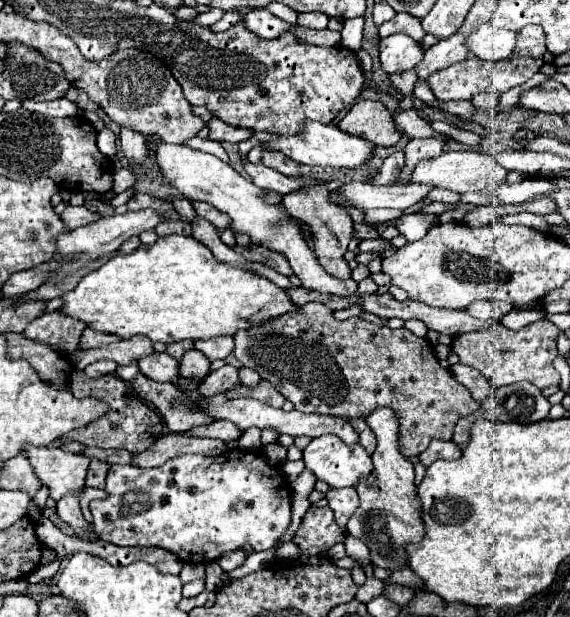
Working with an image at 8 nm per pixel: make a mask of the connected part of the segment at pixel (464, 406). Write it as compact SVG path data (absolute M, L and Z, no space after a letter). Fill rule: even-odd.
M318 302L300 306L300 312L296 310L294 318L290 320L286 318L286 314L282 314L278 318L270 318L270 322L262 322L262 326L238 330L238 334L234 334L234 342L234 356L240 360L240 364L256 370L262 380L268 380L274 388L278 388L284 394L284 398L290 400L294 408L300 412L342 416L350 420L364 418L366 412L370 412L376 406L392 408L400 422L398 442L400 452L404 456L418 456L428 448L432 438L450 440L456 420L472 414L480 406L470 396L470 392L452 378L452 372L444 370L438 364L434 346L428 340L414 336L406 328L392 330L386 326L376 326L360 316L350 320L336 320L330 308ZM278 352L284 354L280 362L276 358Z

